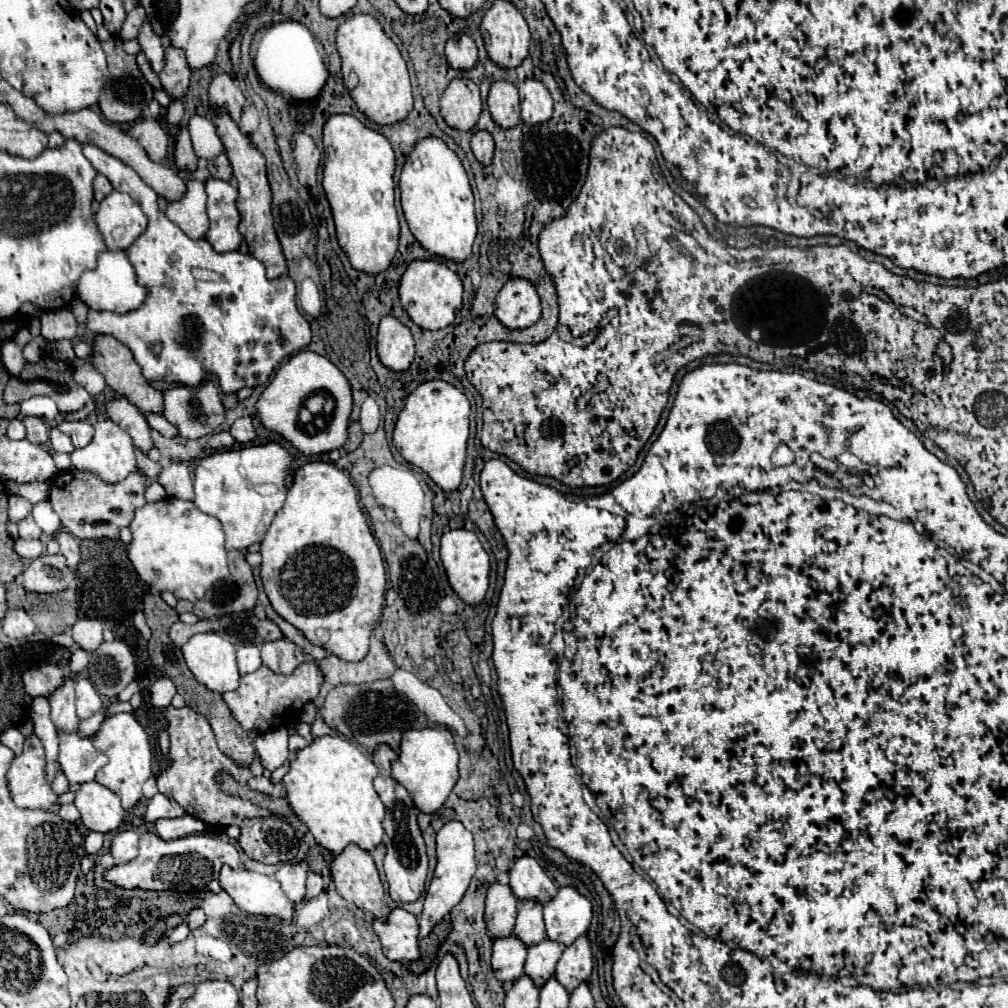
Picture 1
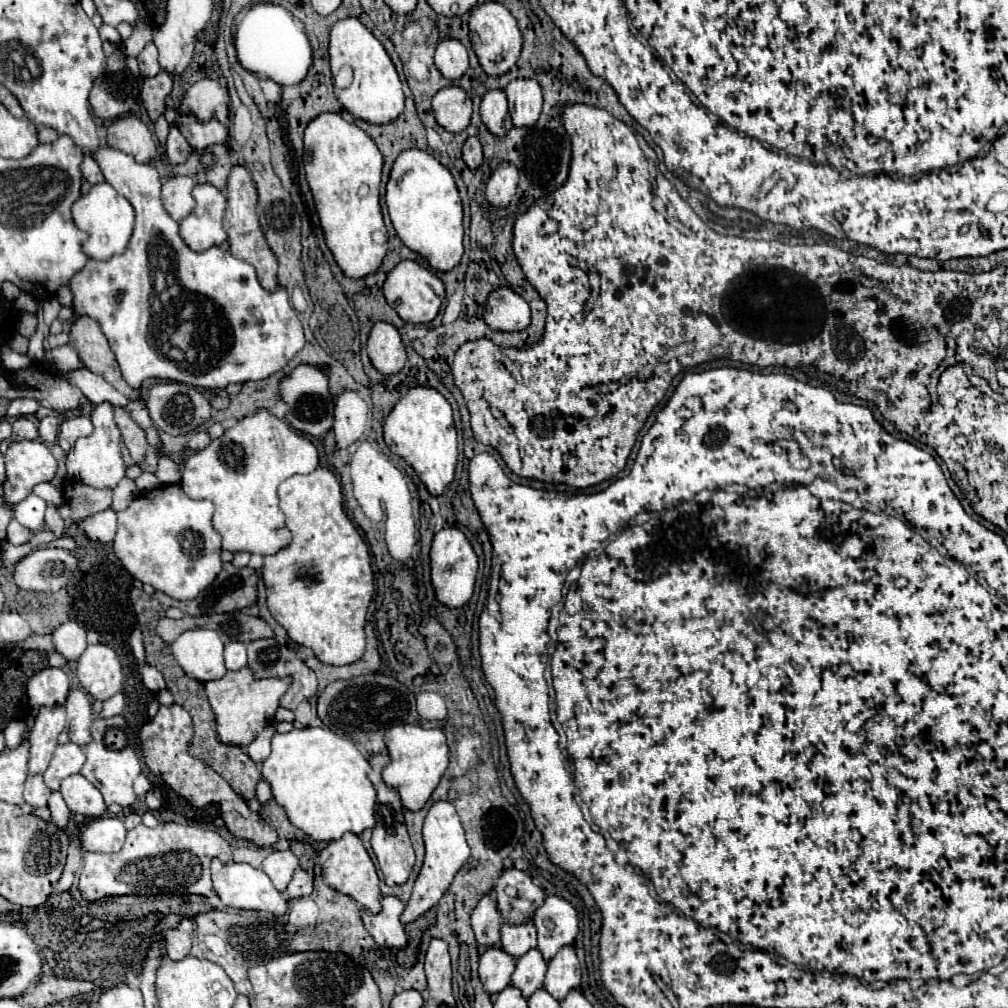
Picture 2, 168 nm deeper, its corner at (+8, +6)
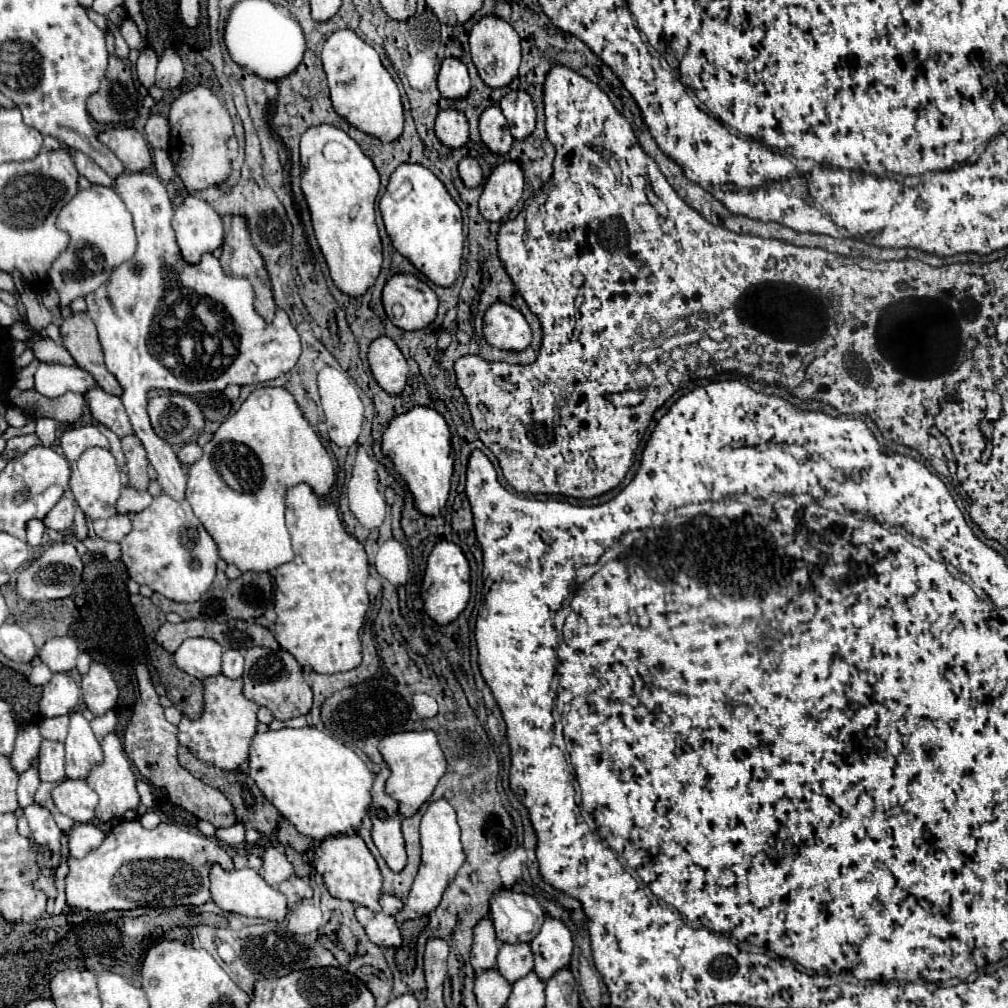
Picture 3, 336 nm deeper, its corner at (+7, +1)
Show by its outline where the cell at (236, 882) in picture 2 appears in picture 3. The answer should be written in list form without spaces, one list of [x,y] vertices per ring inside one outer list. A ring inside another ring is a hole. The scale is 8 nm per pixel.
[[[235,855],[233,863],[237,869],[233,871],[223,871],[219,865],[211,867],[211,899],[223,909],[231,913],[239,913],[245,917],[261,917],[261,919],[271,919],[271,921],[283,921],[287,915],[287,899],[285,895],[267,885],[265,879],[257,873],[261,869],[261,857],[257,855]],[[251,867],[251,869],[243,869]],[[255,869],[255,871],[253,871]]]

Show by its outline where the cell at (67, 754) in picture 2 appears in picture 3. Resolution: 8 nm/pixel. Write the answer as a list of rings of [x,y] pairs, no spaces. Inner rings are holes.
[[[41,783],[41,787],[39,787],[37,793],[35,793],[35,803],[47,807],[51,813],[57,813],[57,807],[55,807],[55,803],[53,803],[53,799],[51,799],[51,791],[53,791],[55,785],[57,785],[57,783]]]

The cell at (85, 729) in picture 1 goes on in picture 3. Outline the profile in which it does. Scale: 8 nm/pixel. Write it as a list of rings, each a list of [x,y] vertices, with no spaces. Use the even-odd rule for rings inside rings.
[[[43,741],[39,751],[39,775],[43,781],[59,781],[65,777],[65,747],[57,741]]]

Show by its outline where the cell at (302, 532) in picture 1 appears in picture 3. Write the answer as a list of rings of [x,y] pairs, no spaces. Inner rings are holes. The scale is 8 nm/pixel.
[[[299,483],[295,487],[289,487],[289,491],[285,491],[285,519],[287,519],[287,529],[291,533],[291,541],[293,541],[293,551],[295,551],[295,559],[291,563],[285,563],[281,567],[277,567],[273,571],[273,579],[275,579],[275,613],[277,613],[277,621],[275,621],[275,639],[279,641],[279,645],[283,649],[287,649],[303,667],[311,667],[317,673],[341,673],[341,671],[349,671],[353,667],[359,667],[361,659],[363,659],[363,651],[361,651],[361,639],[359,639],[359,629],[365,621],[365,613],[369,607],[369,595],[365,591],[365,581],[369,577],[369,563],[367,563],[367,555],[363,545],[347,533],[337,507],[333,505],[329,495],[317,495],[313,491],[313,487],[309,487],[307,483]]]

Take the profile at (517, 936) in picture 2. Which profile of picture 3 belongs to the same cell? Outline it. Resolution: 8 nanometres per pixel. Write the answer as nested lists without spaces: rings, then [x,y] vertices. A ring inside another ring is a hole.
[[[503,943],[497,955],[497,969],[509,983],[515,983],[533,971],[533,953],[529,943]]]

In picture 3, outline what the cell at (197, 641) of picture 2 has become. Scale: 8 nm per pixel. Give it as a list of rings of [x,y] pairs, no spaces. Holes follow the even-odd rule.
[[[191,637],[181,643],[175,651],[175,663],[181,671],[207,679],[213,675],[221,675],[221,655],[223,647],[209,637]]]

